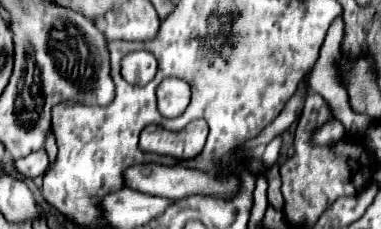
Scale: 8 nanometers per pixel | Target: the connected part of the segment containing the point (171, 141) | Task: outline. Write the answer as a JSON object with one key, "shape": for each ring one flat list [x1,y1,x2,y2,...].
{"shape":[[193,121,181,131,169,131,161,125,147,125,141,131,139,147,143,151,171,155,171,157,195,157,203,149,209,128,206,121]]}

